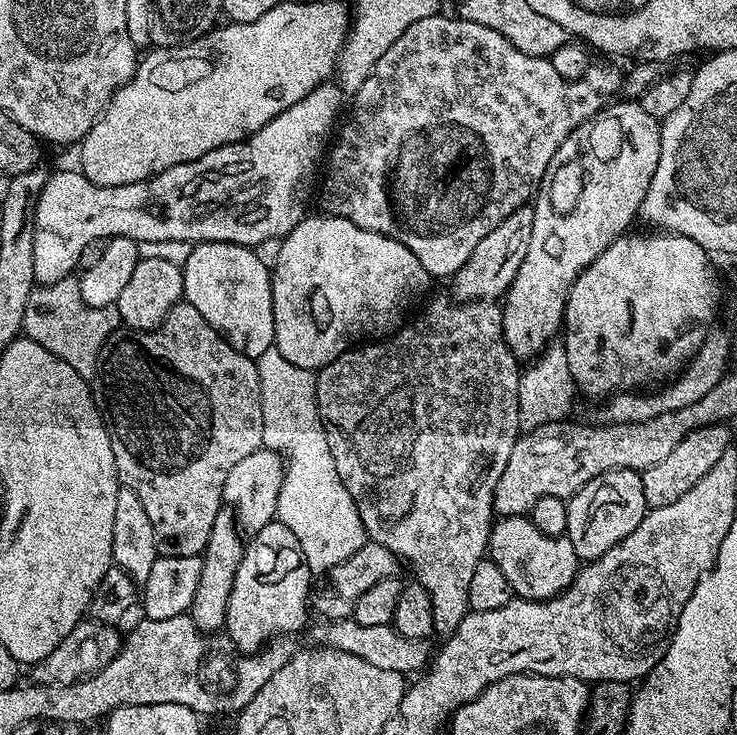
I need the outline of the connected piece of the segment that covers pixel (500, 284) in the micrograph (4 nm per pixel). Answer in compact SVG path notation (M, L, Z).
M525 206L514 210L507 218L502 218L478 246L474 246L474 254L466 258L466 262L456 275L451 277L451 291L457 301L491 300L499 301L514 282L514 274L518 274L518 266L526 258L526 250L530 247L530 234L534 231L534 210Z

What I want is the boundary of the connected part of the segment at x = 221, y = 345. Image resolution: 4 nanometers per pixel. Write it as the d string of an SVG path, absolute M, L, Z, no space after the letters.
M181 302L172 307L164 321L149 332L131 330L112 332L98 354L96 375L91 381L90 387L92 396L96 400L96 408L104 423L104 429L110 438L110 450L114 450L116 476L123 487L134 490L134 494L138 494L138 502L142 502L146 515L150 518L150 526L154 526L154 542L157 553L161 556L173 556L174 558L200 556L210 542L210 530L214 530L214 518L218 518L224 504L226 474L230 474L232 467L237 462L242 462L242 458L257 452L264 442L260 375L256 369L256 360L247 357L246 354L240 353L234 346L228 344L221 333L216 332L194 306L187 302Z

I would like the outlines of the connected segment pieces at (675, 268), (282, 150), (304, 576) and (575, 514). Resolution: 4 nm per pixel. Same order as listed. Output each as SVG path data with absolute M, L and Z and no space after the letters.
M648 230L645 236L632 235L618 236L615 242L606 246L606 250L602 250L602 254L598 254L598 258L594 258L594 262L590 262L590 266L586 266L586 270L582 270L582 274L574 282L574 286L568 295L562 325L562 346L566 350L566 362L570 362L570 374L574 378L577 389L583 395L585 392L588 396L607 398L613 394L648 386L640 384L648 384L651 380L664 382L675 377L696 355L697 350L702 346L702 342L710 335L710 329L713 327L713 325L711 326L712 315L720 308L720 280L716 277L715 266L712 265L713 257L705 248L698 246L698 242L663 230Z
M339 83L319 84L313 92L306 94L306 98L302 98L302 102L290 106L290 110L282 110L282 114L266 122L262 130L246 137L240 143L224 144L221 148L210 150L210 154L202 154L202 158L194 162L170 166L170 170L162 170L149 180L130 182L126 186L98 186L86 179L84 173L79 170L53 171L46 186L42 186L38 194L34 210L36 284L43 286L71 277L80 268L80 255L88 244L104 242L114 236L125 236L135 240L137 244L212 241L247 246L255 246L266 239L287 236L306 216L304 207L312 196L316 167L319 164L321 167L330 137L341 119L340 100L342 101L342 93Z
M267 524L251 540L238 562L224 615L226 635L240 654L258 652L269 640L288 638L291 632L298 631L310 617L310 593L314 587L314 574L302 554L298 534L290 526Z
M625 468L598 474L598 478L586 482L582 490L569 496L566 503L566 535L574 546L574 554L578 554L581 562L596 560L606 554L606 550L618 546L622 538L634 534L634 530L638 530L638 522L642 522L649 510L640 473Z

